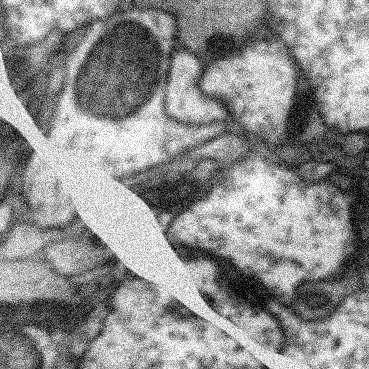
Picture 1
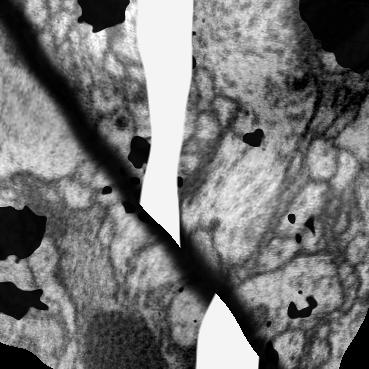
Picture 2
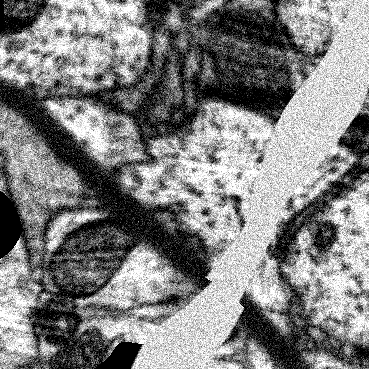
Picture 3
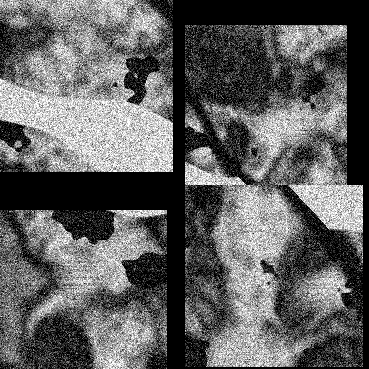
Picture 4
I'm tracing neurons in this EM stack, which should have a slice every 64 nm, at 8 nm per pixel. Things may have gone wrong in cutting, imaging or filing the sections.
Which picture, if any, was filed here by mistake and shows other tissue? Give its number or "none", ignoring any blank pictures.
2

